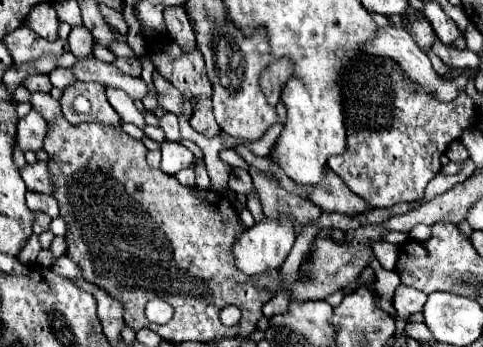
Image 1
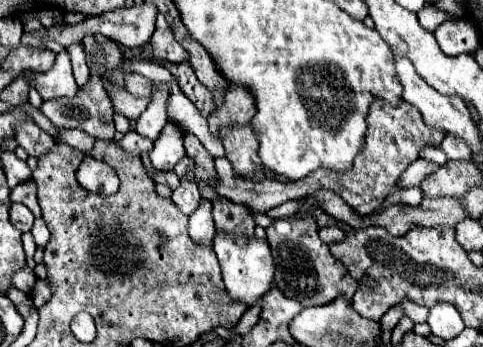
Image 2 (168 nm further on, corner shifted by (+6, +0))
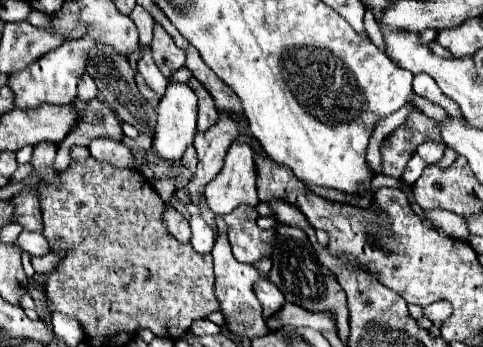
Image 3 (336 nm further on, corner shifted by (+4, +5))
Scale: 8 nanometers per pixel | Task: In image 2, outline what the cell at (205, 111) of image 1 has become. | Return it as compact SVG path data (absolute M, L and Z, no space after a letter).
M192 133L184 135L184 147L186 153L194 159L196 163L196 179L202 179L202 185L214 175L214 159L208 155L208 151L200 145L198 137L192 137Z

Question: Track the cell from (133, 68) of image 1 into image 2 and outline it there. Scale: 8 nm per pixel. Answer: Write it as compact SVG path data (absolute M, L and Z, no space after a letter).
M132 71L124 73L124 87L136 97L148 97L150 85L152 85L152 81L142 77L142 75L138 75L138 73L132 73Z

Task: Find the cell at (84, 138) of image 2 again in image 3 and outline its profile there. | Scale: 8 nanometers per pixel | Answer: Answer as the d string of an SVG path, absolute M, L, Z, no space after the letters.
M94 140L88 148L90 148L90 154L94 156L94 160L98 160L98 162L108 162L108 164L114 164L116 168L138 170L134 164L132 152L122 142Z

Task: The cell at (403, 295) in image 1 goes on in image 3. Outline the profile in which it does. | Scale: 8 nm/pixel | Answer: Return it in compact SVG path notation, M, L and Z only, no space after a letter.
M446 300L428 304L428 306L424 308L424 316L426 316L428 320L432 320L432 322L438 322L438 320L444 322L450 314L452 314L452 306L450 306L450 302L446 302Z

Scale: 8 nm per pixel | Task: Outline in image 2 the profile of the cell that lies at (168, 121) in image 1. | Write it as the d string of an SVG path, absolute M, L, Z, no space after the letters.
M162 83L158 87L158 91L154 93L154 101L146 107L146 111L138 117L136 121L136 133L156 139L160 137L164 125L168 123L168 115L166 115L166 97L168 97L168 87Z

